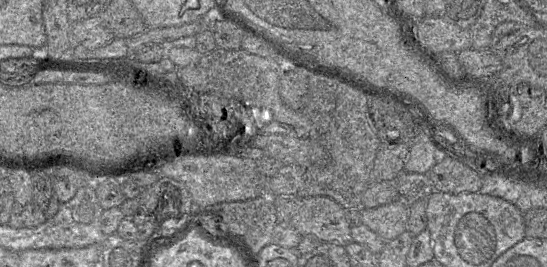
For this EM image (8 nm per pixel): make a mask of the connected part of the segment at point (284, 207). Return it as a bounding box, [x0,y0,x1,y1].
[271,195,354,247]

